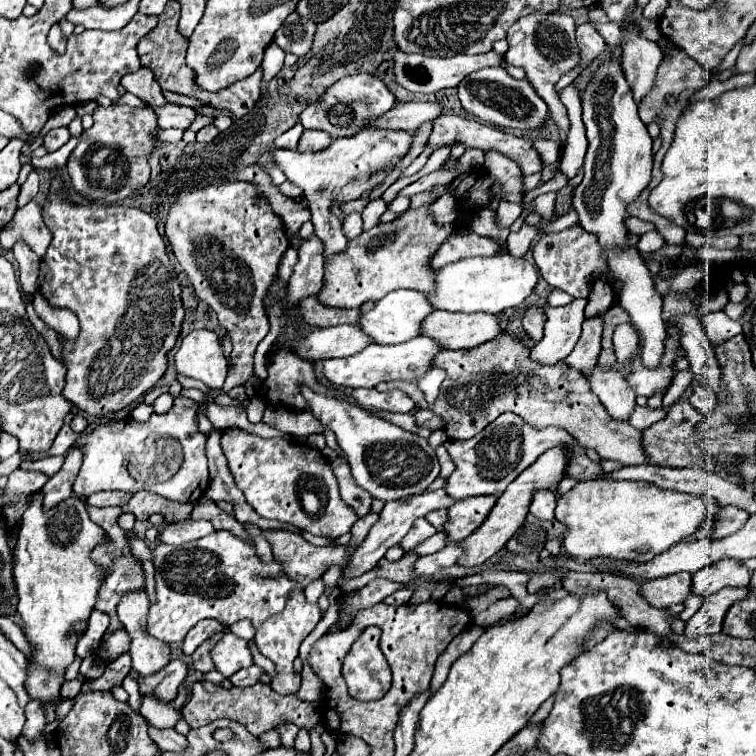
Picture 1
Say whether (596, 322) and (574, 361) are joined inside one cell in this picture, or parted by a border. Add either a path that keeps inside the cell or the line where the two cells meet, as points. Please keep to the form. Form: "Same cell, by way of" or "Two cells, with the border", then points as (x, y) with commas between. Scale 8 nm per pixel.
Same cell, by way of (587, 330)

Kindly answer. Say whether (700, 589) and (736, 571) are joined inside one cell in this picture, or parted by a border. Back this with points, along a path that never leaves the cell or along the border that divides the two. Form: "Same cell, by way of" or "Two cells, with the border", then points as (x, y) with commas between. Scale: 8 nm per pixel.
Same cell, by way of (707, 580)

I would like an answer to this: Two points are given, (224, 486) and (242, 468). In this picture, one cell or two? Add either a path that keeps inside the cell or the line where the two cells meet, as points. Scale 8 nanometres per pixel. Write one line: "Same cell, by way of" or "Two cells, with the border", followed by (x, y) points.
Two cells, with the border (222, 432), (220, 444), (227, 458), (229, 469), (237, 487), (240, 489), (240, 492), (243, 492), (252, 510), (255, 510), (265, 519), (297, 527)

